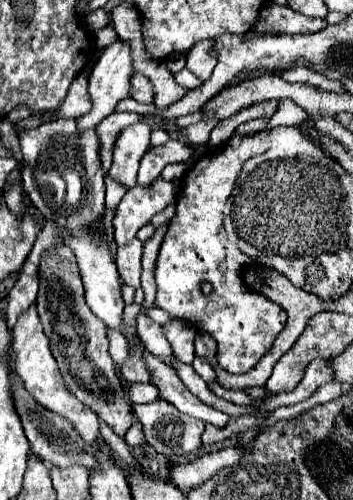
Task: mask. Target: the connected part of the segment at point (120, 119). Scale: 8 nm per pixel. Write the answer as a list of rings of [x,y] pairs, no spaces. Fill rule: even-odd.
[[[114,112],[110,116],[106,116],[96,128],[100,132],[102,138],[102,148],[100,148],[100,160],[102,160],[102,168],[108,170],[112,166],[112,152],[114,152],[114,144],[116,138],[120,136],[120,132],[136,122],[140,122],[142,118],[138,118],[140,114],[130,114],[130,112]]]

